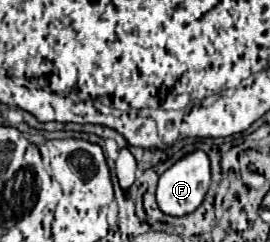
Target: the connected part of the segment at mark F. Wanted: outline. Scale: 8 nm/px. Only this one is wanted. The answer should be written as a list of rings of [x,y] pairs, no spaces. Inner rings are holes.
[[[195,151],[177,161],[159,177],[157,205],[165,215],[183,217],[193,213],[209,189],[209,157]]]

